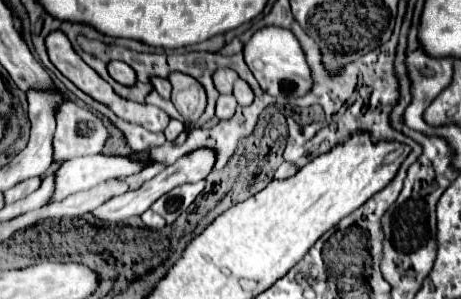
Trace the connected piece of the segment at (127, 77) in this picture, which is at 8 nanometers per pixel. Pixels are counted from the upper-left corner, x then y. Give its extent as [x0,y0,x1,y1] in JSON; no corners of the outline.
[107,61,137,87]

